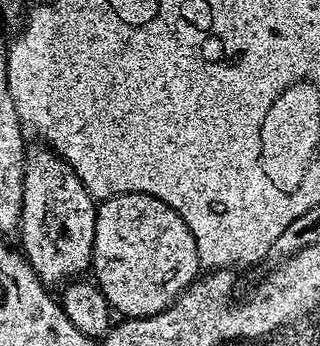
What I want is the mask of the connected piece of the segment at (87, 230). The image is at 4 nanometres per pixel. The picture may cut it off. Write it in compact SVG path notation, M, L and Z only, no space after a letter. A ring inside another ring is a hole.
M51 148L34 149L25 160L19 245L41 282L49 288L79 279L92 264L97 203L82 180Z

